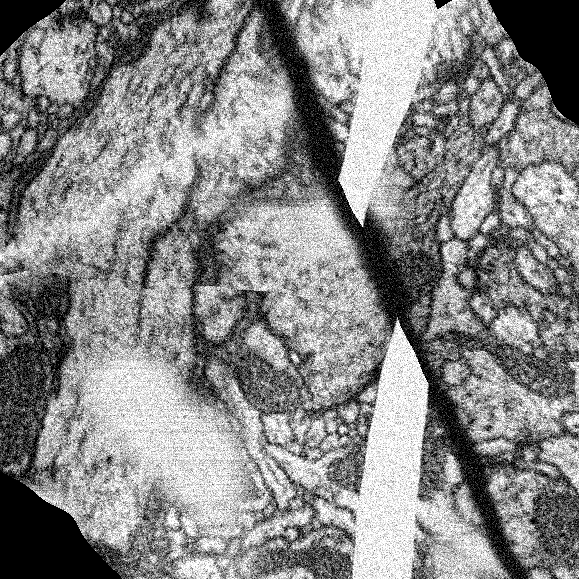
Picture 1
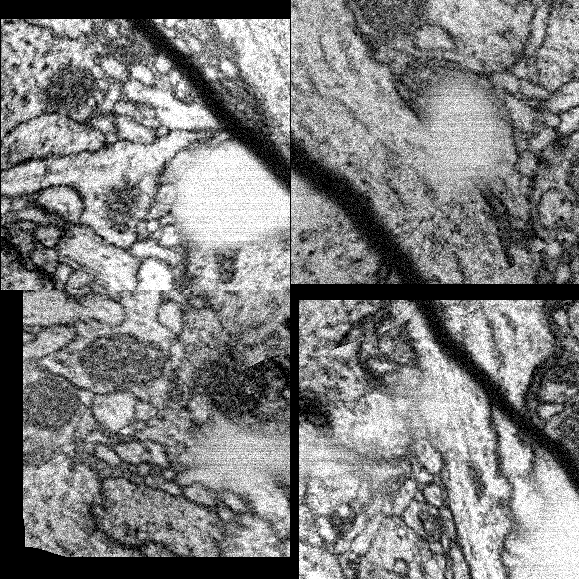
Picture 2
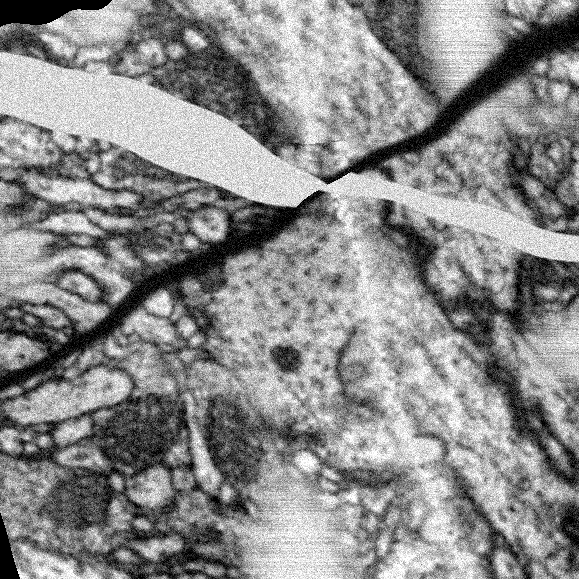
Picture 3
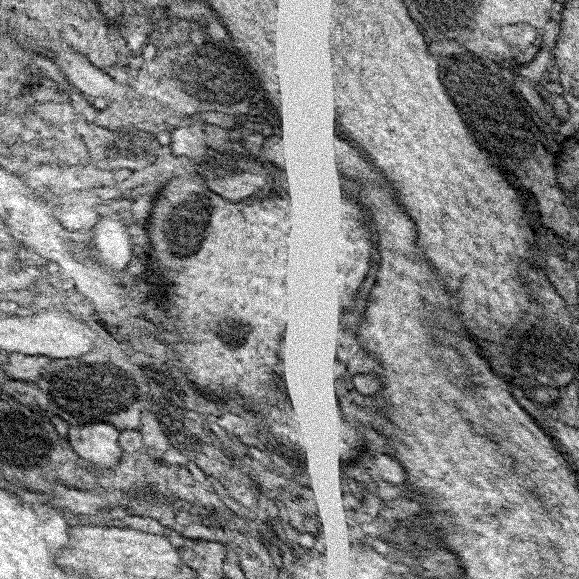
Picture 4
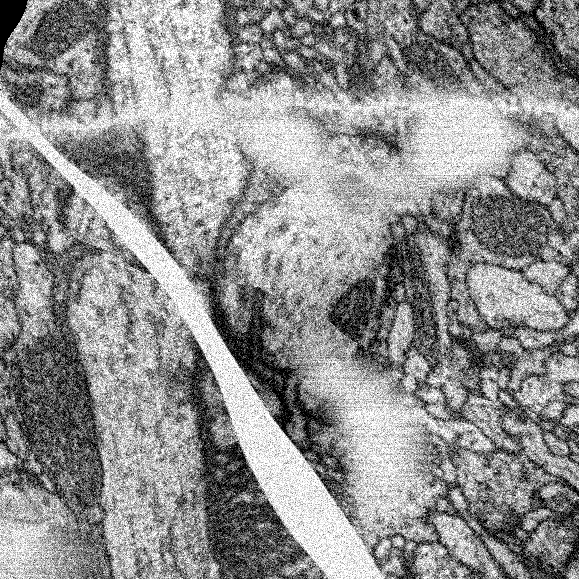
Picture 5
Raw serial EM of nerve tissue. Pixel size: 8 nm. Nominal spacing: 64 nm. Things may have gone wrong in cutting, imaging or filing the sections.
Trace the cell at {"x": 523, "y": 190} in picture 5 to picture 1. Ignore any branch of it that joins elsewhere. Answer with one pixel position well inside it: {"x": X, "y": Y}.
{"x": 516, "y": 328}

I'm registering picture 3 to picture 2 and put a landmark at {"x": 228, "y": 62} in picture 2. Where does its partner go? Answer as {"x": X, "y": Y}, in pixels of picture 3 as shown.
{"x": 196, "y": 34}

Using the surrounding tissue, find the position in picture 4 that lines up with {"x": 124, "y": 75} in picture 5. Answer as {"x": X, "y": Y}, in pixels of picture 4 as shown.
{"x": 524, "y": 431}

